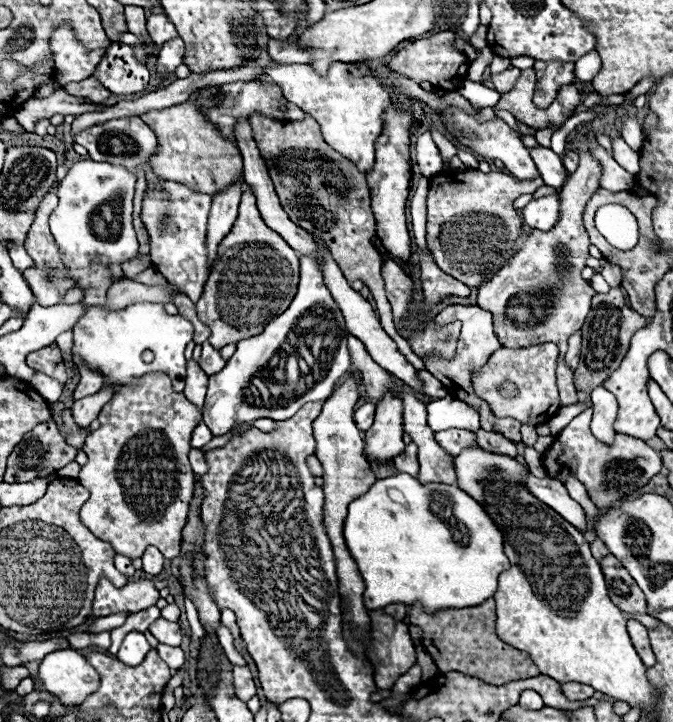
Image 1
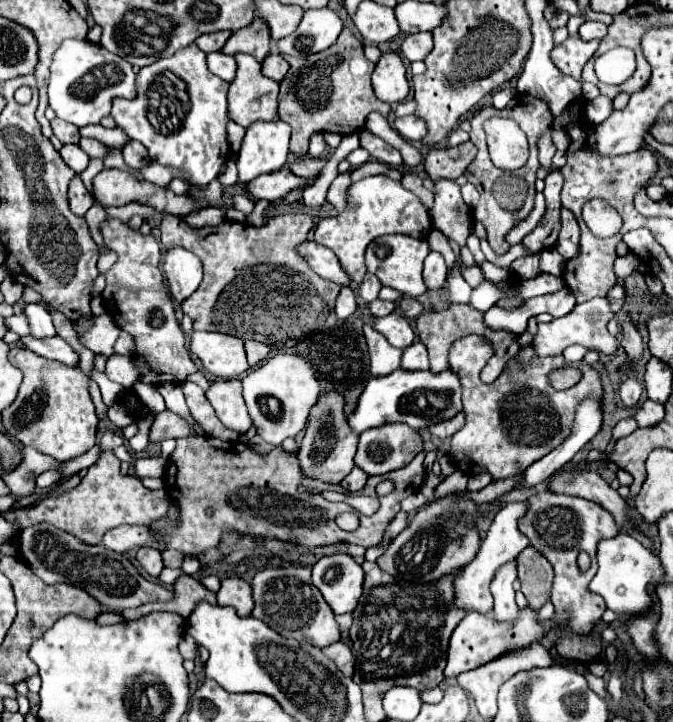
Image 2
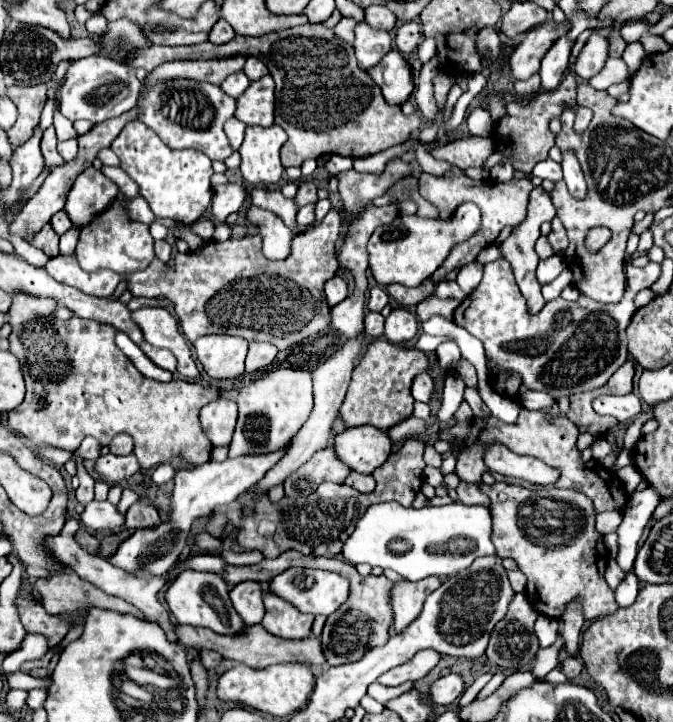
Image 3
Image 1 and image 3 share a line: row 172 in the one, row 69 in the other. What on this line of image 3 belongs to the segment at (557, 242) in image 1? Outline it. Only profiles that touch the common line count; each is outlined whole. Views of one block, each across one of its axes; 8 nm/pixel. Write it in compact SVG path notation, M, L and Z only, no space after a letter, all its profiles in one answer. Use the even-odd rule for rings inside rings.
M594 32L580 50L574 62L574 72L582 80L590 80L592 76L598 74L600 68L604 68L606 60L608 60L608 40L600 32Z

